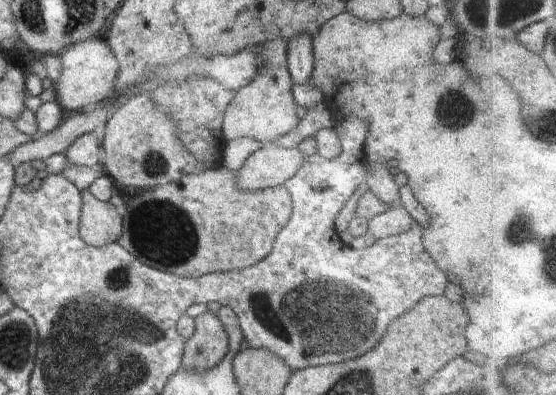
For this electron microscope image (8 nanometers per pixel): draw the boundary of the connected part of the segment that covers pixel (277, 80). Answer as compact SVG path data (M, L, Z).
M272 40L256 48L261 57L258 75L252 83L235 93L223 115L221 130L226 141L252 138L266 145L273 145L280 136L292 131L300 121L291 92L293 79L287 66L287 40Z

